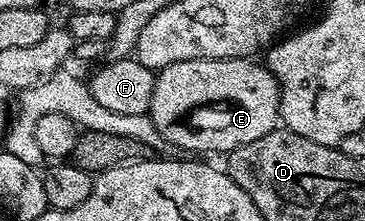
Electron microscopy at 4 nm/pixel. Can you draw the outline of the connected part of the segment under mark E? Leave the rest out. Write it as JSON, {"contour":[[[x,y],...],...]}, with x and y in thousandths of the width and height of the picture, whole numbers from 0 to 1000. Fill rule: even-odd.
{"contour":[[[627,258],[625,267],[526,267],[523,276],[485,276],[460,303],[430,317],[416,412],[416,466],[411,471],[411,534],[438,593],[438,611],[458,638],[463,661],[482,656],[493,674],[512,674],[521,701],[564,701],[553,692],[600,692],[616,701],[633,692],[647,665],[668,665],[668,647],[693,647],[721,611],[734,611],[767,566],[767,430],[762,425],[762,367],[751,335],[729,308],[726,290],[682,258]]]}

